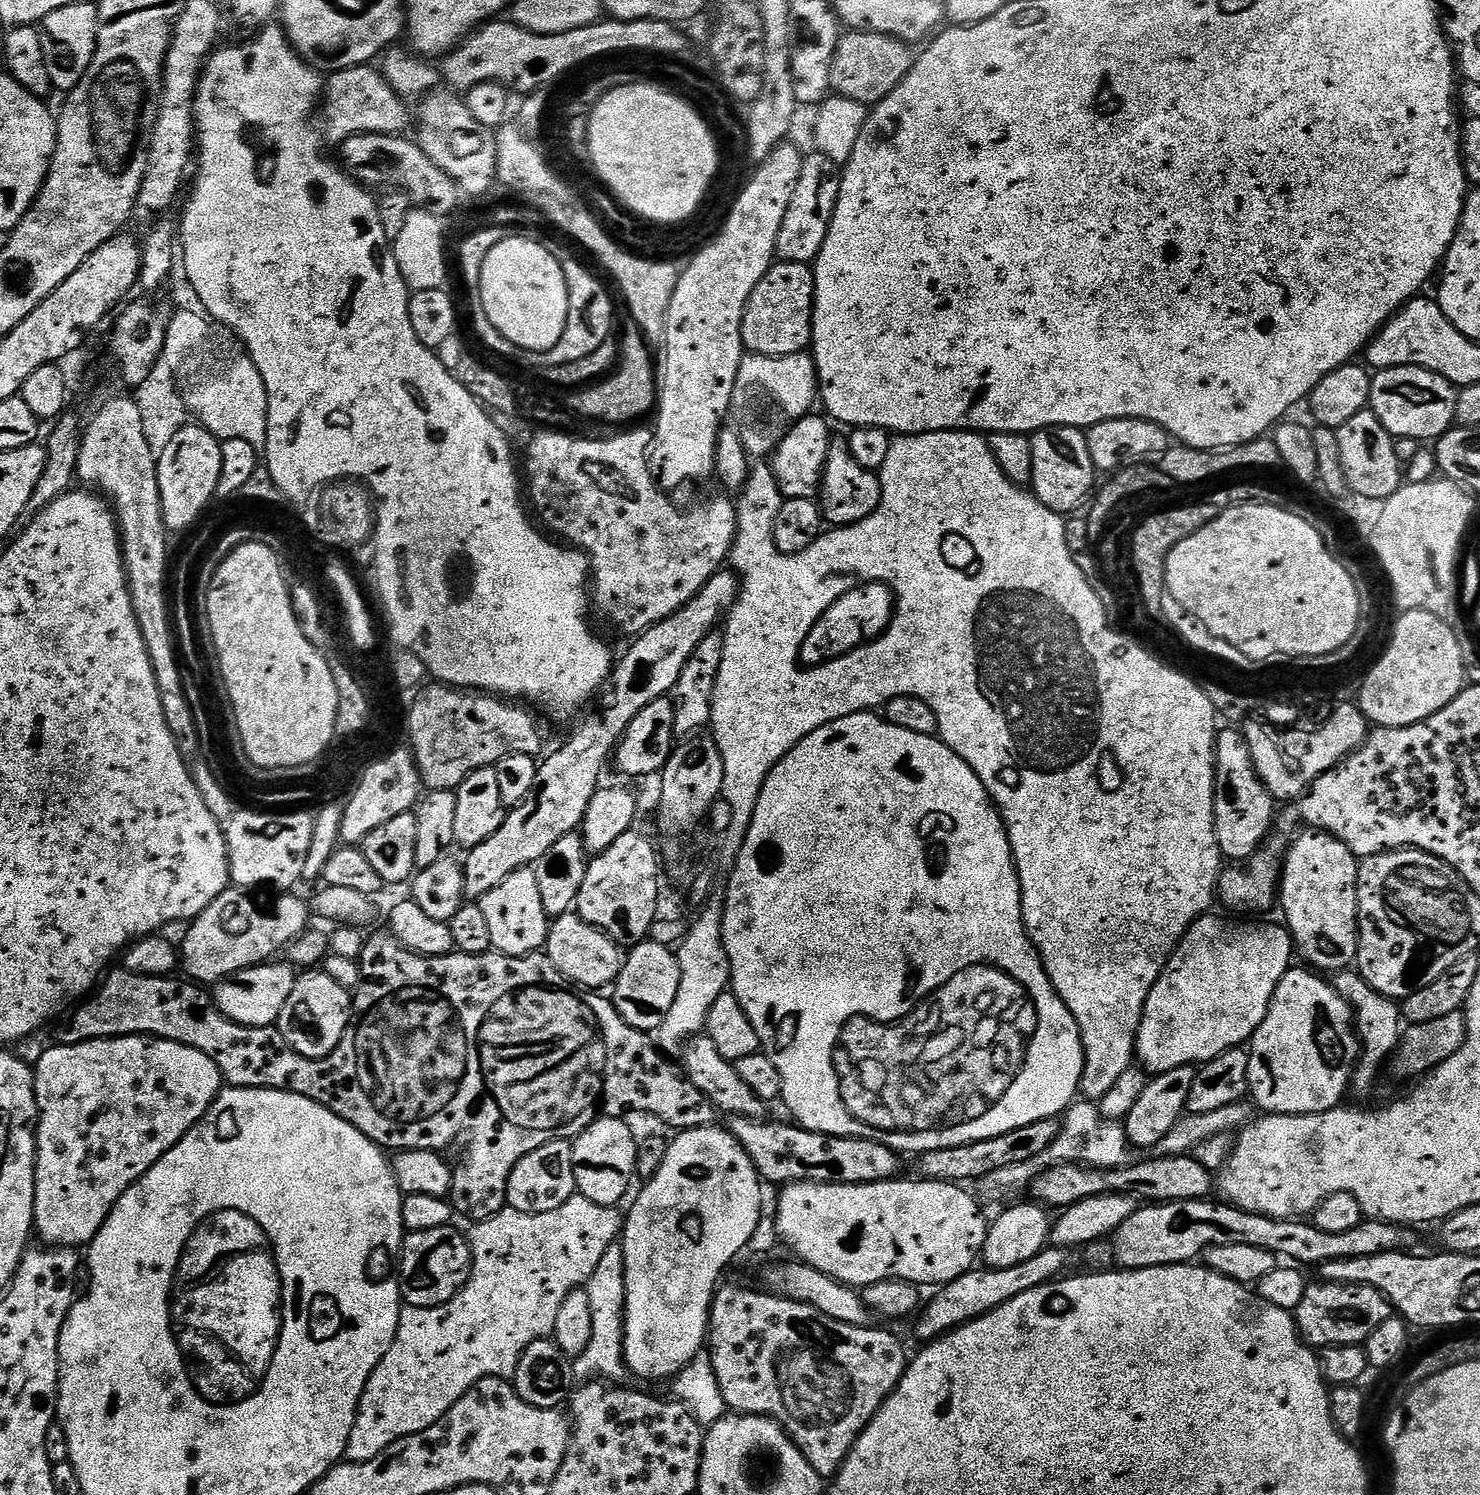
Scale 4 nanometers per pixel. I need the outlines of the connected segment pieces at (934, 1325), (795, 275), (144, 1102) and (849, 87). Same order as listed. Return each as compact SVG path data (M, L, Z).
M1049 1246L1038 1254L1034 1254L1034 1258L1030 1258L1027 1262L1018 1262L1018 1266L1006 1266L1005 1268L973 1267L971 1272L943 1285L937 1291L940 1293L929 1304L927 1301L923 1305L922 1311L915 1317L915 1319L917 1318L917 1338L920 1339L920 1342L931 1342L937 1336L944 1335L945 1332L951 1332L953 1328L968 1324L979 1316L985 1316L990 1310L1010 1302L1010 1298L1018 1298L1018 1294L1026 1294L1026 1290L1034 1290L1043 1284L1051 1284L1053 1280L1063 1277L1069 1271L1067 1268L1072 1256L1073 1253L1067 1248Z
M802 262L773 263L768 273L754 286L742 314L745 349L758 356L785 356L808 352L812 342L812 311L816 301L816 273Z
M113 1036L110 1040L87 1040L81 1044L62 1044L57 1043L56 1048L48 1048L40 1056L40 1061L35 1061L34 1071L36 1081L34 1082L34 1090L36 1091L36 1115L38 1117L34 1127L36 1129L36 1185L34 1186L34 1225L35 1235L41 1236L45 1240L45 1245L55 1246L57 1248L75 1248L79 1249L80 1244L83 1246L91 1245L94 1237L100 1233L100 1228L104 1224L104 1220L112 1212L112 1208L118 1202L118 1198L122 1198L122 1194L126 1194L128 1187L132 1185L138 1178L142 1178L146 1174L146 1170L150 1170L150 1166L154 1166L154 1162L158 1162L158 1158L162 1158L170 1149L188 1133L195 1124L199 1124L202 1117L207 1114L208 1107L216 1100L222 1091L222 1077L218 1066L206 1054L202 1054L202 1050L191 1048L185 1044L179 1044L173 1040L161 1040L159 1036Z
M848 30L836 44L836 53L830 66L831 91L837 96L845 96L854 102L875 106L910 74L914 63L914 52L909 45L896 36L877 32Z

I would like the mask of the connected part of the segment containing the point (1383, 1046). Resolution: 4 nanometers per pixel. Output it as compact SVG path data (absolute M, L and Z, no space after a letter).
M1356 970L1339 973L1335 977L1334 987L1336 993L1352 1007L1356 1035L1360 1037L1360 1058L1356 1061L1356 1071L1352 1074L1350 1088L1353 1093L1368 1096L1372 1092L1372 1087L1380 1080L1380 1071L1383 1068L1385 1071L1390 1057L1402 1039L1402 1008L1397 1001L1378 994L1378 990L1368 985Z

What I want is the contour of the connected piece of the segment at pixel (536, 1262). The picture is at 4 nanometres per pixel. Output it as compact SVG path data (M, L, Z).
M577 1194L571 1196L562 1206L558 1206L558 1210L546 1210L546 1214L526 1214L505 1206L501 1212L494 1214L490 1218L476 1220L473 1223L472 1232L470 1231L472 1273L464 1289L450 1302L446 1302L437 1308L401 1307L398 1334L394 1338L390 1350L386 1350L386 1354L370 1374L370 1378L366 1382L366 1390L362 1390L362 1398L356 1411L354 1430L350 1430L350 1442L346 1453L347 1459L351 1463L361 1464L370 1458L374 1458L382 1450L386 1450L386 1446L390 1446L410 1434L418 1434L422 1430L434 1426L434 1422L438 1422L438 1418L446 1415L450 1410L450 1406L454 1406L454 1402L458 1402L458 1398L465 1396L482 1378L487 1376L515 1377L516 1367L526 1350L526 1346L530 1346L534 1341L541 1338L551 1337L554 1322L558 1319L558 1310L562 1307L562 1301L566 1299L566 1294L570 1294L572 1288L587 1285L588 1280L594 1274L594 1270L598 1270L598 1262L602 1262L602 1254L606 1254L606 1250L610 1250L610 1246L621 1239L622 1212L619 1212L620 1210L616 1206L607 1208L598 1202L590 1202L590 1198Z

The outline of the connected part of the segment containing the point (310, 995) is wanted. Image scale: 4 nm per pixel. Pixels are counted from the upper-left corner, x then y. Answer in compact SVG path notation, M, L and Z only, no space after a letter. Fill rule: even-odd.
M322 970L301 971L294 982L294 990L290 990L290 998L286 998L286 1006L282 1006L278 1021L282 1038L286 1038L298 1054L311 1060L329 1056L338 1042L342 1042L342 1034L346 1034L348 1023L352 1021L352 998L349 989L338 986L338 982Z

